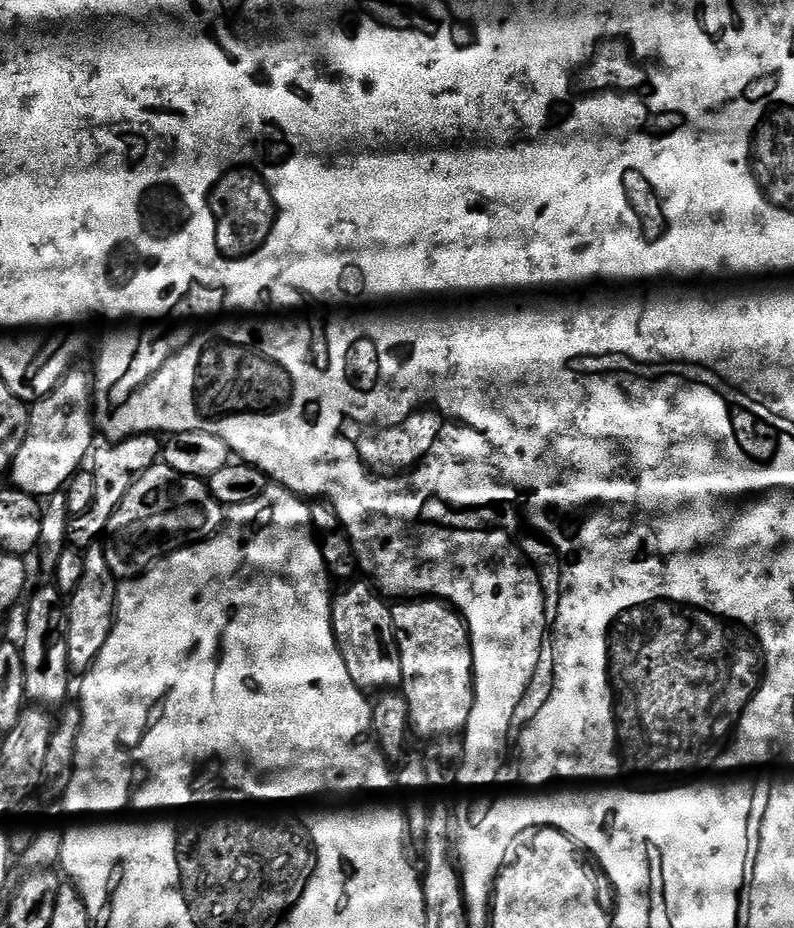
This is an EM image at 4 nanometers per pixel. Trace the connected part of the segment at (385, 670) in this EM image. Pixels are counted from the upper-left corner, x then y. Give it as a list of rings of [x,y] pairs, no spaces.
[[[353,579],[332,598],[332,629],[336,644],[350,670],[350,678],[362,690],[392,690],[400,684],[402,662],[389,601],[367,579]]]

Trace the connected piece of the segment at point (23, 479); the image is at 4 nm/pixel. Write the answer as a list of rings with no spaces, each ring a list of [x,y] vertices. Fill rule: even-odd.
[[[72,370],[48,393],[30,408],[34,430],[22,442],[10,469],[11,487],[37,498],[47,498],[61,491],[68,481],[81,471],[84,459],[93,451],[94,380],[91,375]]]

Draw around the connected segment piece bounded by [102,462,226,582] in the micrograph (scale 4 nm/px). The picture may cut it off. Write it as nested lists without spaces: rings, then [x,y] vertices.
[[[157,462],[151,464],[137,478],[130,486],[126,498],[122,498],[122,502],[114,510],[107,533],[102,540],[102,547],[106,554],[106,562],[110,562],[110,570],[115,574],[117,581],[134,580],[151,568],[157,560],[164,559],[168,553],[217,535],[225,524],[225,505],[220,504],[214,498],[214,494],[210,494],[205,481],[186,474],[178,474],[178,470],[174,470],[170,465]]]

